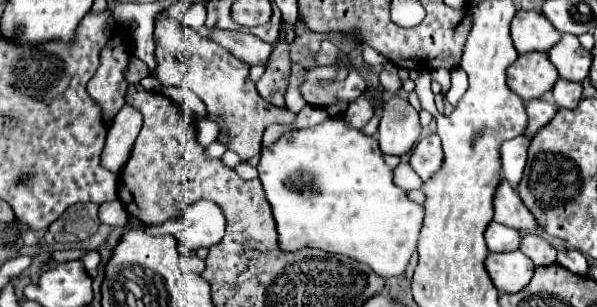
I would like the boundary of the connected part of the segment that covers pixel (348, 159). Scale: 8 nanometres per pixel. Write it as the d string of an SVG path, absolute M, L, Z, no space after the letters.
M342 115L328 121L282 135L272 147L262 149L258 177L264 185L266 199L278 231L278 247L282 253L294 253L302 247L322 249L328 253L346 255L368 265L382 279L402 275L412 253L416 251L418 235L424 221L424 205L412 201L404 189L394 183L394 171L386 165L378 141L350 127Z

